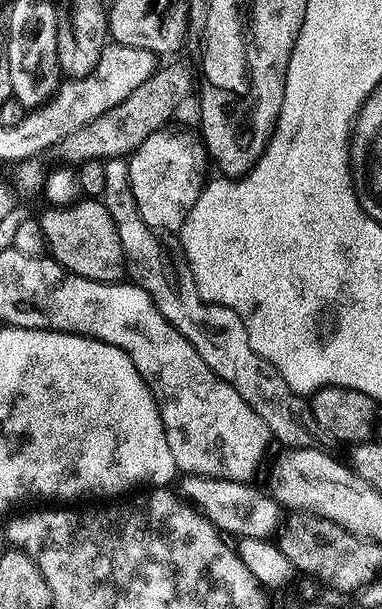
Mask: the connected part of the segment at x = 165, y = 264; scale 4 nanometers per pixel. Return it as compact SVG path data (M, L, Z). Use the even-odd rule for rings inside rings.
M127 158L109 159L104 163L105 191L102 202L114 219L118 241L122 243L124 269L127 278L141 287L154 301L158 313L198 349L198 357L210 365L210 369L226 385L230 385L266 421L273 440L288 449L313 446L312 431L317 430L309 400L297 395L293 387L282 381L280 371L270 365L264 356L254 353L246 325L232 307L209 303L200 296L200 285L194 281L192 264L179 250L167 247L161 236L152 231L138 213L134 193L130 189L130 169Z

